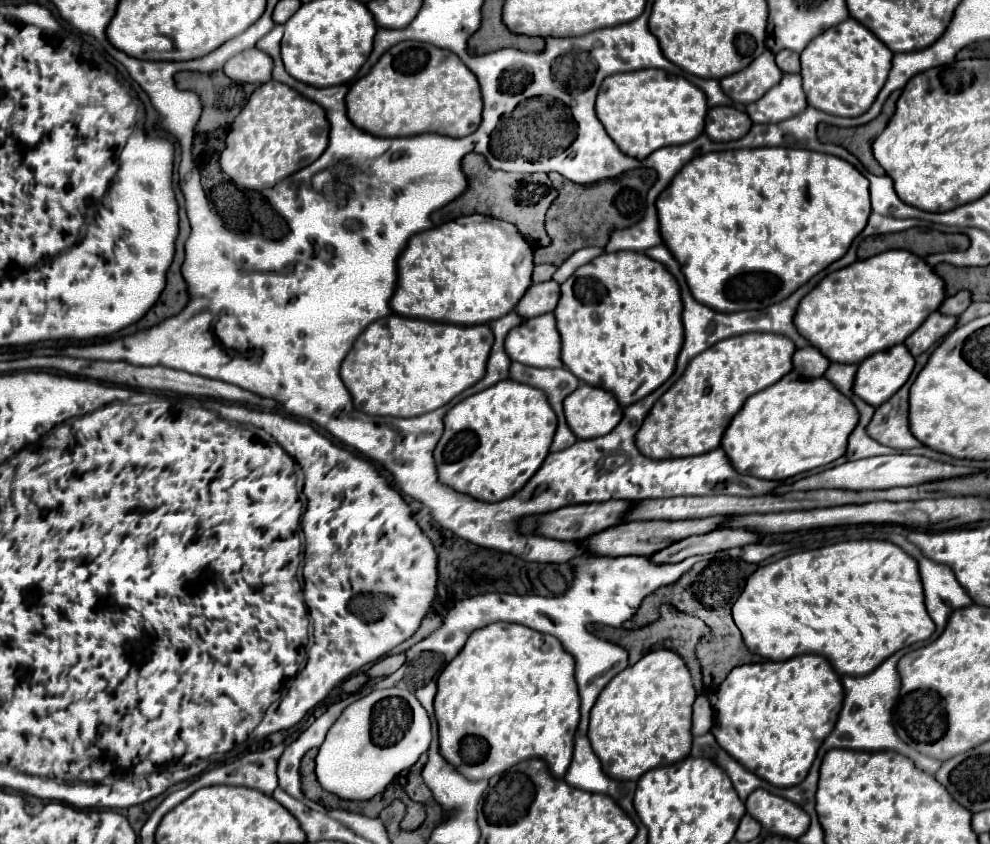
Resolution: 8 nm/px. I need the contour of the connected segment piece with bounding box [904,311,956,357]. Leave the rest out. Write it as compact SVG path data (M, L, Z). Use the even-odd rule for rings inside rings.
M932 313L928 317L928 321L924 321L914 333L912 337L908 337L904 341L904 345L908 347L908 351L918 357L920 353L928 351L940 337L948 335L956 325L956 317L944 317L942 313Z

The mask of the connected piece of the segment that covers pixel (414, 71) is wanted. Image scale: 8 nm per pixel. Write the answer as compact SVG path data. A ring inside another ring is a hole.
M402 41L394 45L388 53L384 53L366 77L358 79L350 87L346 95L348 119L358 129L372 133L376 137L410 137L422 133L466 137L480 125L482 119L482 95L478 89L480 85L474 73L460 59L456 59L454 53L436 49L430 43Z

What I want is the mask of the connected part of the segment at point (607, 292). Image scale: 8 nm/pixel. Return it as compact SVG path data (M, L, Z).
M602 253L576 269L576 273L560 285L560 301L554 309L554 317L562 337L560 359L564 367L572 369L580 381L608 389L622 407L640 401L674 373L676 357L684 341L684 329L680 325L680 289L664 265L652 261L644 253Z

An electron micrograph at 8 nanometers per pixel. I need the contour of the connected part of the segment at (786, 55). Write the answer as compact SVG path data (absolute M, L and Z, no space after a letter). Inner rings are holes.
M784 49L776 53L776 65L782 69L782 73L800 73L800 55Z

